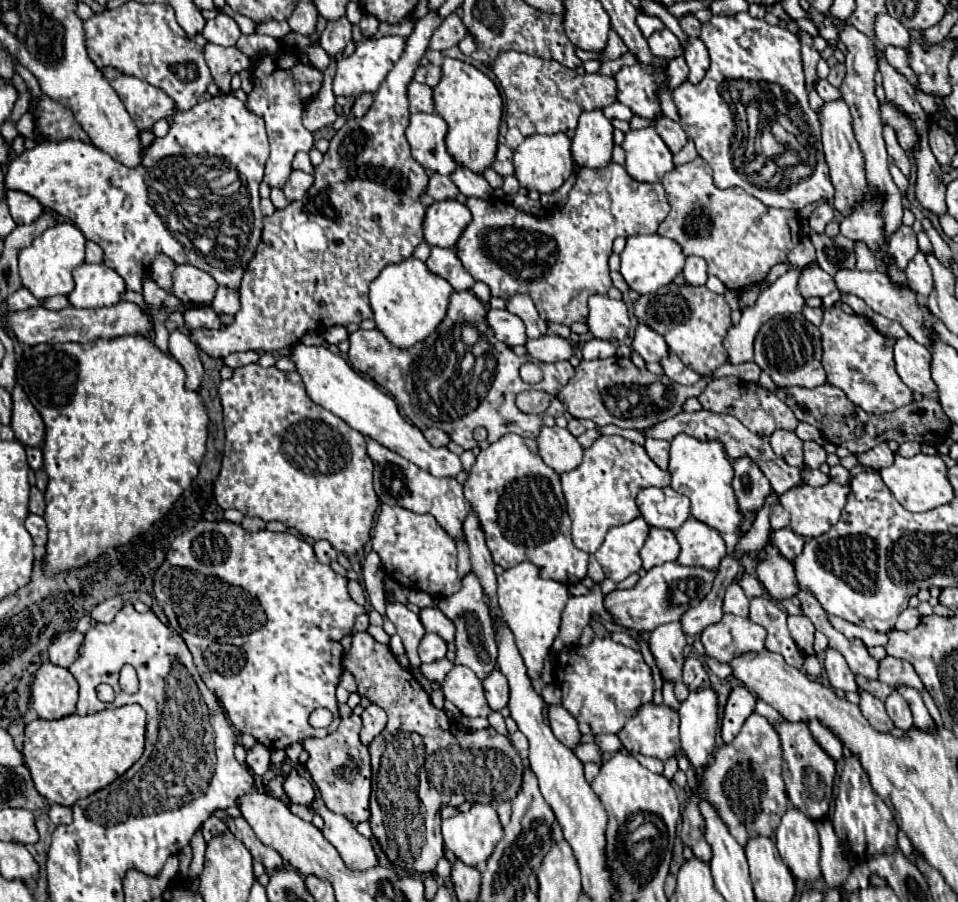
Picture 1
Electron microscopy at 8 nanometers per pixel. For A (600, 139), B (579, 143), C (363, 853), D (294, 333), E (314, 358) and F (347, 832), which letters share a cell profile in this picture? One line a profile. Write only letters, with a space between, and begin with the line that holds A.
A B
C F
D
E

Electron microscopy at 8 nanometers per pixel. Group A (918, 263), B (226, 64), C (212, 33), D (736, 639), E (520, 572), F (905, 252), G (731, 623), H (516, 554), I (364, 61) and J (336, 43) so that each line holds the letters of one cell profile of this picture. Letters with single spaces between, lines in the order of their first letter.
A
B
C
D G
E
F
H
I
J

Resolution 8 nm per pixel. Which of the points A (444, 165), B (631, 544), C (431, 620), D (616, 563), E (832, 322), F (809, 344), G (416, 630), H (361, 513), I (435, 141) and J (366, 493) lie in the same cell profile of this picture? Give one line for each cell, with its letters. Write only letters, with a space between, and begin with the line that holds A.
A I
B D
C
E
F
G
H J

